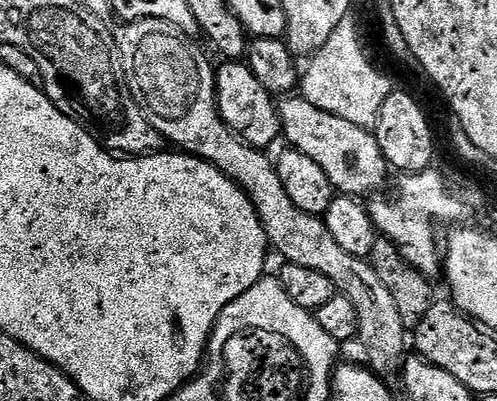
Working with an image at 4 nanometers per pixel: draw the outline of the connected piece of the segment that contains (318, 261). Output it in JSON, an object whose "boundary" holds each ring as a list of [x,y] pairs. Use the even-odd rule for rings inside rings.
{"boundary":[[[146,19],[145,21],[129,21],[115,26],[116,46],[120,52],[120,62],[124,68],[124,81],[128,85],[128,94],[136,101],[136,106],[143,113],[159,133],[164,136],[165,142],[172,141],[177,150],[193,157],[200,157],[209,161],[218,171],[226,174],[231,181],[238,183],[246,191],[246,195],[254,203],[258,211],[258,219],[268,236],[269,246],[284,256],[283,260],[298,267],[311,267],[321,275],[326,275],[330,283],[334,283],[337,294],[346,299],[356,312],[358,327],[356,336],[358,345],[368,352],[367,364],[373,373],[381,379],[389,379],[401,372],[410,349],[410,329],[402,319],[398,306],[394,304],[394,295],[390,295],[386,283],[378,279],[374,267],[362,257],[346,255],[342,247],[338,247],[334,235],[326,227],[323,217],[315,217],[306,211],[298,211],[290,195],[286,195],[286,187],[282,187],[282,179],[278,179],[276,162],[267,152],[250,147],[242,138],[220,118],[220,108],[216,102],[216,69],[208,62],[208,57],[196,46],[197,42],[183,33],[174,23],[162,19]]]}

